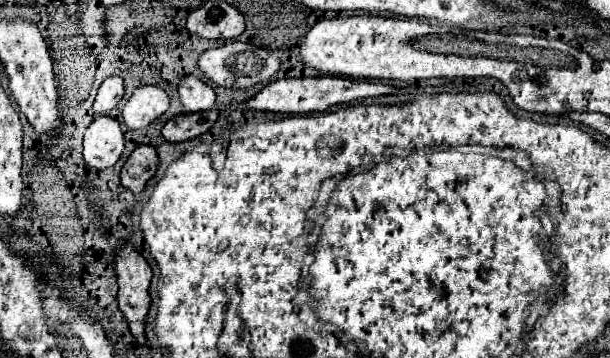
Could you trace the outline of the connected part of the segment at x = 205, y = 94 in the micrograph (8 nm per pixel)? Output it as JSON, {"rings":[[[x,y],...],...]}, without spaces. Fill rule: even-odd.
{"rings":[[[191,75],[181,77],[179,97],[181,97],[185,111],[189,111],[189,113],[207,111],[215,105],[215,93],[213,93],[211,85],[207,85],[199,77],[191,77]]]}

